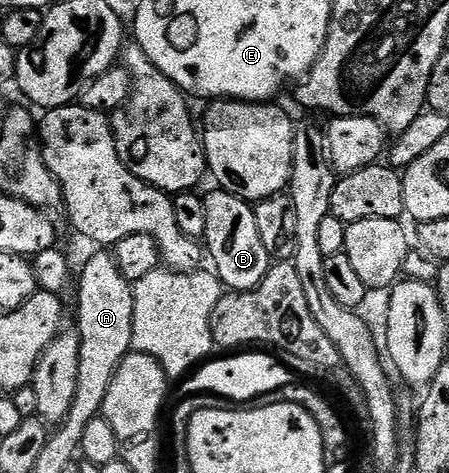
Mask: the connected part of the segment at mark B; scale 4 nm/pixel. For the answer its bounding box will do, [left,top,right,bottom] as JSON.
[203,190,271,291]

